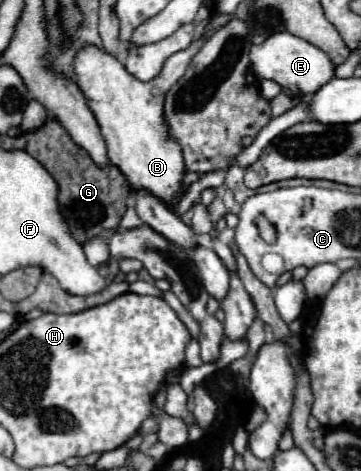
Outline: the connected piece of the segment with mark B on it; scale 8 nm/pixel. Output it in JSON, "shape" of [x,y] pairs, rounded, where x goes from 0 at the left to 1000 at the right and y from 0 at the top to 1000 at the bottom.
{"shape":[[[576,76],[532,89],[515,106],[471,119],[449,144],[449,153],[421,174],[377,170],[343,136],[321,127],[321,119],[299,115],[271,98],[227,98],[205,119],[205,157],[211,178],[227,191],[244,229],[260,238],[277,285],[288,289],[299,314],[299,340],[321,348],[360,386],[360,399],[410,399],[427,416],[443,416],[460,433],[499,408],[499,386],[510,374],[504,323],[465,297],[465,280],[454,280],[454,204],[476,178],[510,161],[510,144],[521,144],[521,127],[543,115],[543,102],[565,93]]]}

